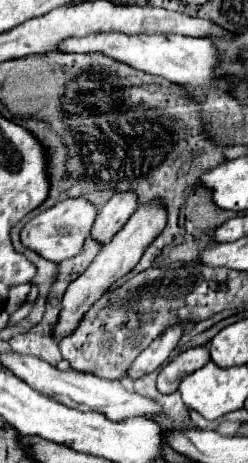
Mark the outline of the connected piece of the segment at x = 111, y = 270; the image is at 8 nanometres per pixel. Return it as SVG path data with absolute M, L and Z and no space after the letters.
M145 204L145 208L135 210L135 214L121 228L121 232L117 232L117 236L113 236L113 240L99 250L99 254L89 264L89 268L81 274L81 278L77 278L75 282L71 282L67 286L63 302L61 302L59 320L53 326L53 338L57 342L63 340L65 336L71 336L75 332L77 324L87 314L87 310L111 288L111 284L135 268L135 264L141 258L141 252L149 246L149 240L153 240L153 236L157 236L157 232L161 232L161 228L165 228L165 212L161 212L161 208L149 208L149 204Z

